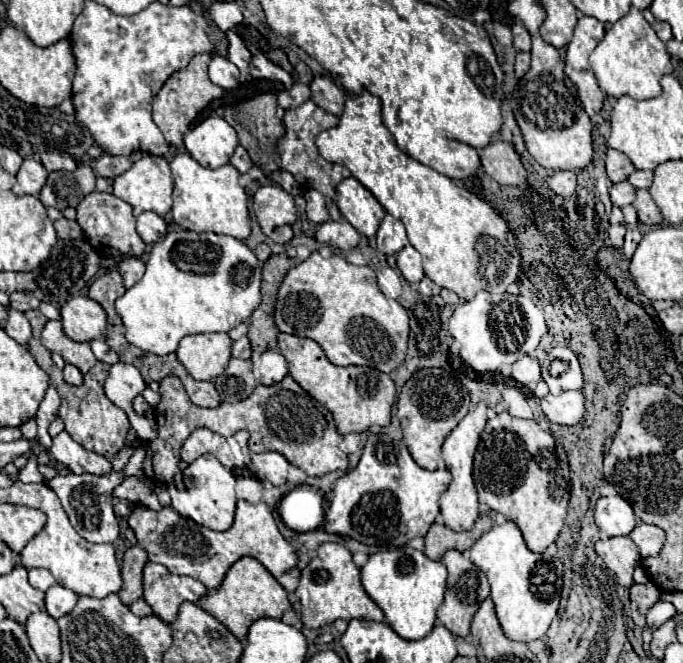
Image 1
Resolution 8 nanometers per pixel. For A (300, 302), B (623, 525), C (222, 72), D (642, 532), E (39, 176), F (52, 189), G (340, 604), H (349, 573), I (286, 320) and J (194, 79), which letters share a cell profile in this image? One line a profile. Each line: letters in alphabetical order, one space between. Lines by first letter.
A I
B
C
D
E
F
G H
J

